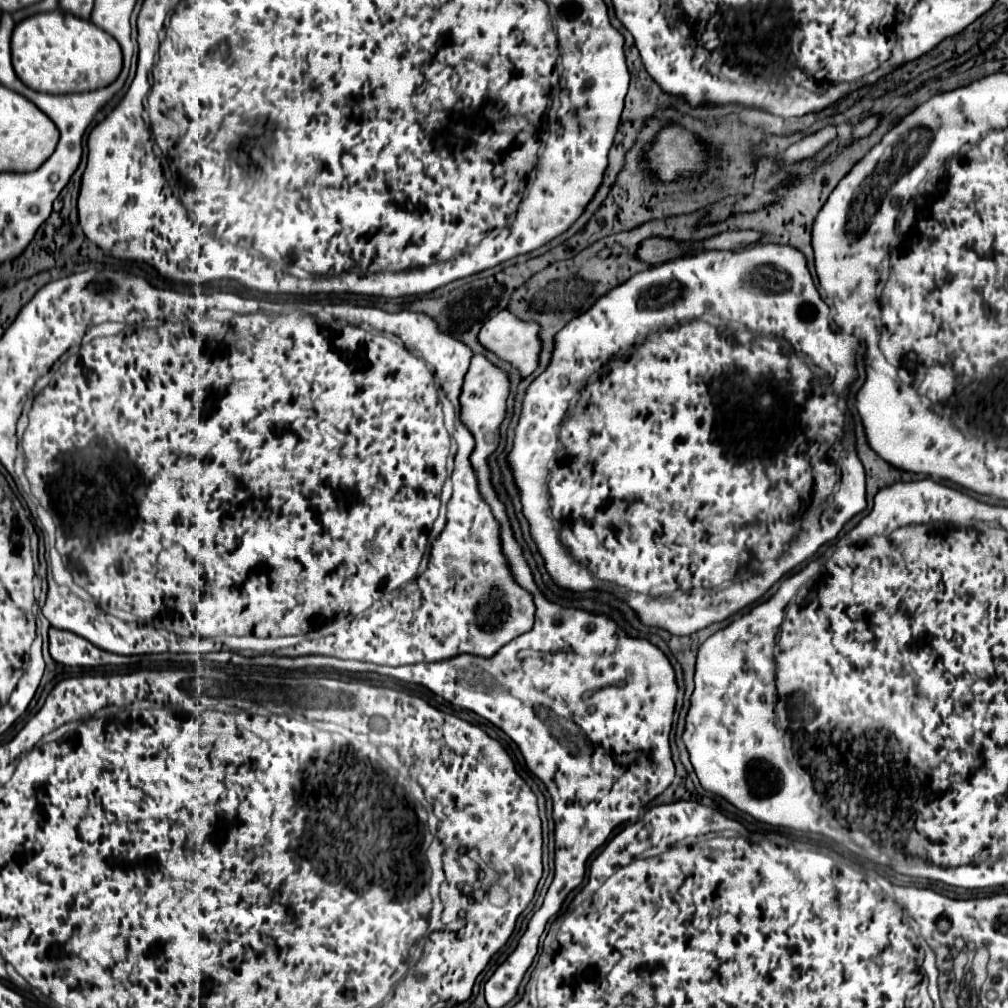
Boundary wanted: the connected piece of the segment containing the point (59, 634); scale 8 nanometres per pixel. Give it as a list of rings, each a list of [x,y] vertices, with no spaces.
[[[50,627],[50,655],[54,661],[72,667],[96,667],[96,665],[126,665],[128,657],[106,653],[94,647],[90,641],[70,631]]]

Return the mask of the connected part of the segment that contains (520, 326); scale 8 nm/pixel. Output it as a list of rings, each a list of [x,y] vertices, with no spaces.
[[[504,309],[486,321],[478,333],[478,341],[502,361],[514,365],[522,377],[528,377],[538,365],[538,329],[538,325],[520,321]]]

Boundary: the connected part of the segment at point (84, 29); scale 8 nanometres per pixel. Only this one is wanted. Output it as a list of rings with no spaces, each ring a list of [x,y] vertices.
[[[60,9],[38,13],[16,25],[12,33],[12,65],[18,79],[44,93],[86,93],[110,85],[122,69],[118,41],[92,21],[78,19]]]

